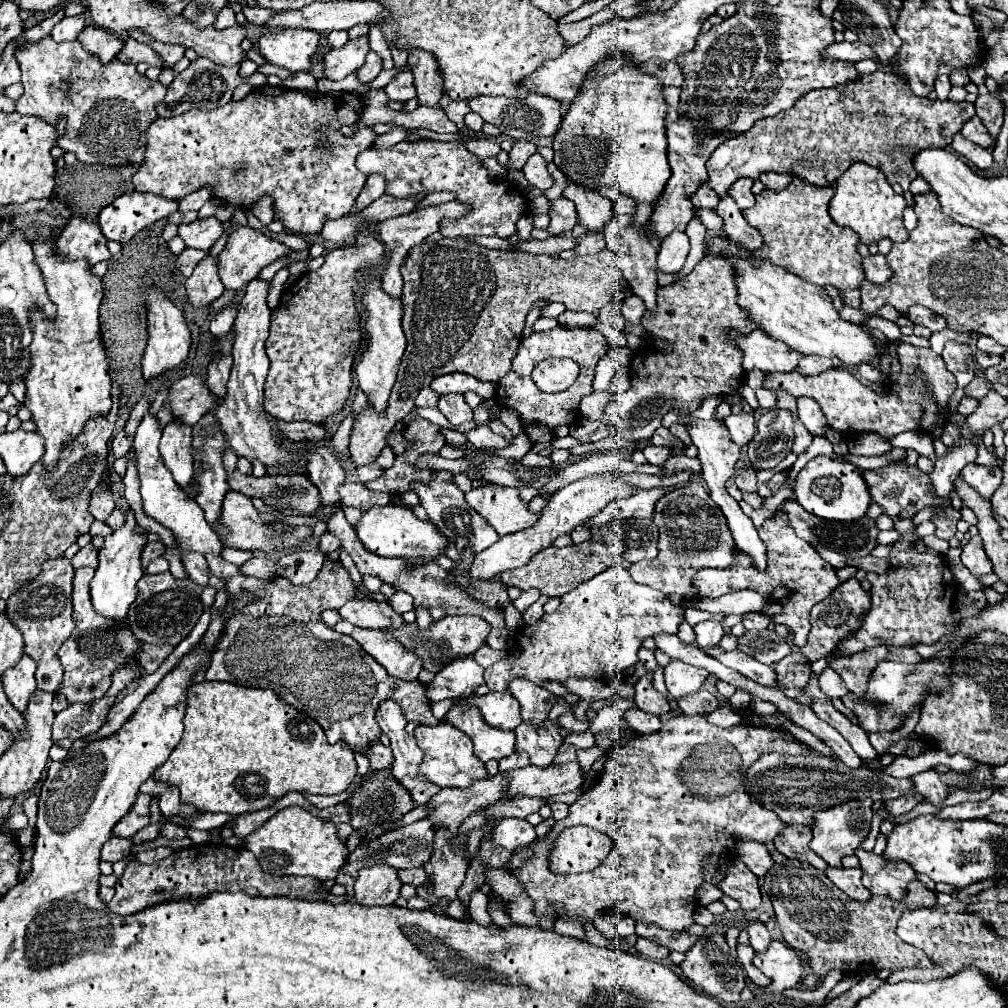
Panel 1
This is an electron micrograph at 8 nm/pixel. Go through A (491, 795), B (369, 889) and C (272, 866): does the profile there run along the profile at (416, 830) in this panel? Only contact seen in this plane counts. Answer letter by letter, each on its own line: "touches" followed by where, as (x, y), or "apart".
A: touches (430, 821)
B: touches (376, 863)
C: touches (344, 864)

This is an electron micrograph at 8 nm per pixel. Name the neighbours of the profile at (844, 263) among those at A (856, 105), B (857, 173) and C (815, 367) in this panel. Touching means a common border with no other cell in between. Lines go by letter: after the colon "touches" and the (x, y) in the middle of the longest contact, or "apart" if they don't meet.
A: touches (755, 229)
B: touches (838, 223)
C: apart

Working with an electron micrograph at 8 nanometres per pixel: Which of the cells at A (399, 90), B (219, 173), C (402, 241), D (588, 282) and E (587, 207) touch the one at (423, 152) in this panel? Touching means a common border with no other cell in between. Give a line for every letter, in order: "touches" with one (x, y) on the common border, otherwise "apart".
A: apart
B: touches (355, 160)
C: touches (458, 217)
D: touches (455, 238)
E: apart

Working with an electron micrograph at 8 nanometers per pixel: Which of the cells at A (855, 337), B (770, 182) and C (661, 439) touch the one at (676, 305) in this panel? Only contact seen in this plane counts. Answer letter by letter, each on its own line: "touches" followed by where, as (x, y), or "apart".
A: touches (736, 286)
B: apart
C: touches (655, 430)

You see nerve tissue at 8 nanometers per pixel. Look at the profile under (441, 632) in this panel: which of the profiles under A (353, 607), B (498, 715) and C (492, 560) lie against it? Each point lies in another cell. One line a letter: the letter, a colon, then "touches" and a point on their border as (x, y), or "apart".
A: touches (397, 629)
B: apart
C: apart

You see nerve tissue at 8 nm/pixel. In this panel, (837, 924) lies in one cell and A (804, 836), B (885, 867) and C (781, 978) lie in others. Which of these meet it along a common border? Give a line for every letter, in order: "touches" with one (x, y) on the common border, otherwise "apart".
A: touches (806, 861)
B: touches (893, 898)
C: touches (795, 951)

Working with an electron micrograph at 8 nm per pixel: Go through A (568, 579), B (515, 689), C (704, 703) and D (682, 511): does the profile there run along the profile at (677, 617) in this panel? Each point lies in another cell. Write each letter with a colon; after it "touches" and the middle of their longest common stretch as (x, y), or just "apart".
A: touches (589, 579)
B: touches (524, 678)
C: apart
D: touches (646, 584)

